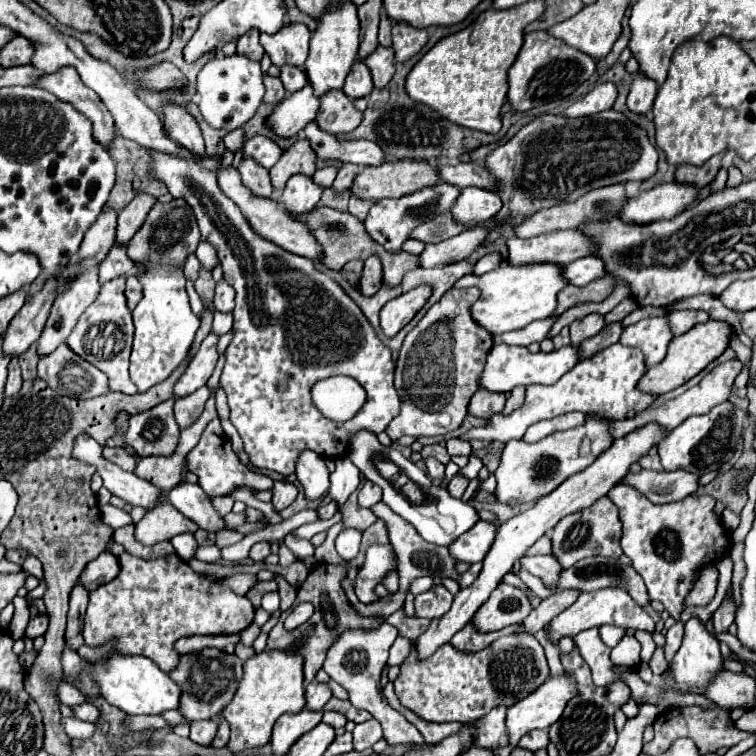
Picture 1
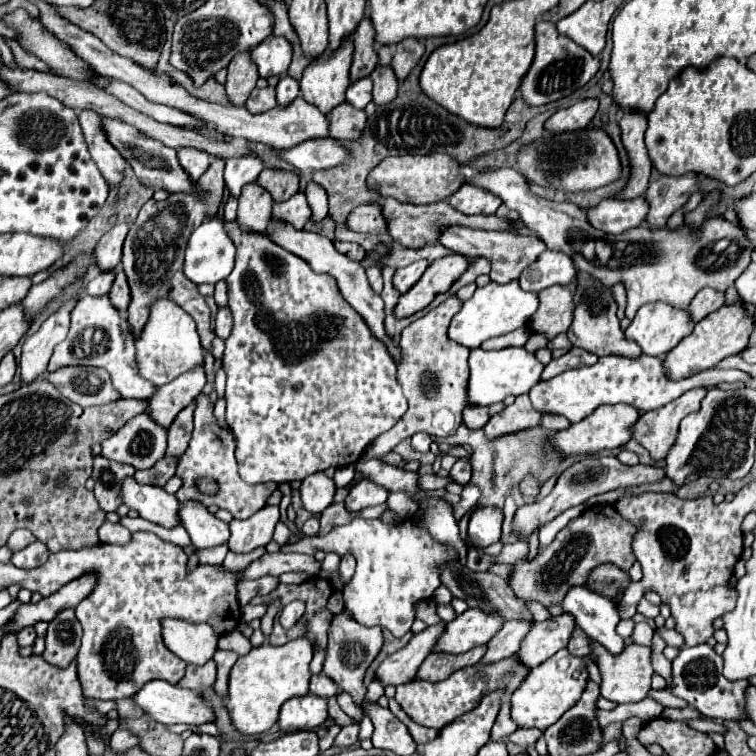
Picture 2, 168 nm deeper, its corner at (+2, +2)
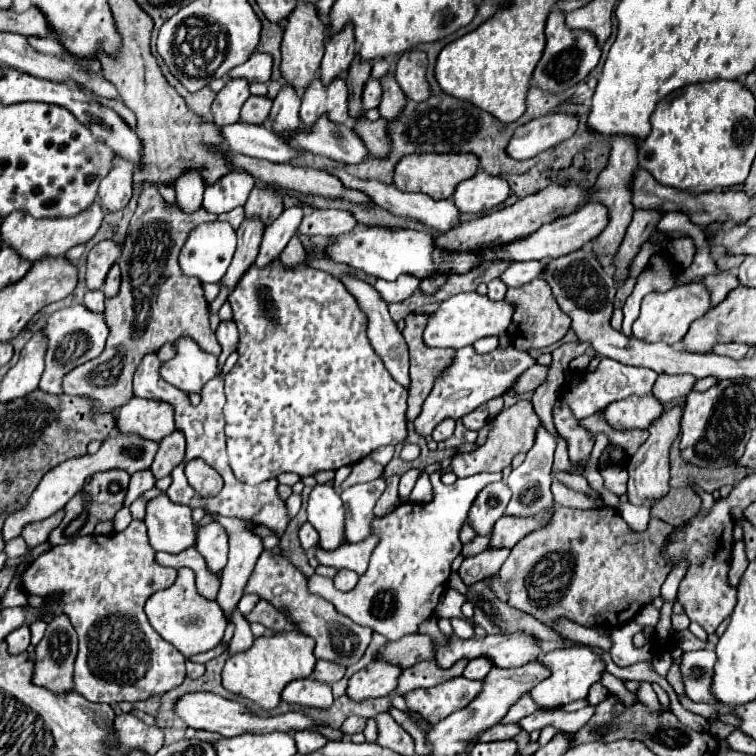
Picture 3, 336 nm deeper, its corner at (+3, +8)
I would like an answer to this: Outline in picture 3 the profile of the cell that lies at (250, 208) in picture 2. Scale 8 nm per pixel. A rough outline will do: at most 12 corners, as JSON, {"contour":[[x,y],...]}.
{"contour":[[244,219],[238,247],[222,279],[232,287],[254,263],[264,223]]}

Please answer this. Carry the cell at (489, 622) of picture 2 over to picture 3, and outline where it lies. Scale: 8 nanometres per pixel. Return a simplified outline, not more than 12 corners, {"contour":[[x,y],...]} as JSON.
{"contour":[[412,633],[390,641],[378,657],[408,669],[434,659],[436,641]]}

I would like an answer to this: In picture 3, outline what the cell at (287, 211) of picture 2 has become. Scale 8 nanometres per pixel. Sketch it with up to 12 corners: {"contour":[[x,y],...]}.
{"contour":[[296,203],[266,227],[256,265],[274,261],[302,221]]}

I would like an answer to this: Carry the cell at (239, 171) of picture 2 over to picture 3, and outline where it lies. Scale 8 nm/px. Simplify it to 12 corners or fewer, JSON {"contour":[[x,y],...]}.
{"contour":[[230,169],[208,185],[202,205],[224,213],[244,205],[256,179]]}

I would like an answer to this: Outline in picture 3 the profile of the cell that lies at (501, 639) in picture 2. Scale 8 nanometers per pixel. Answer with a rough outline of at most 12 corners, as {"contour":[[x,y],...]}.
{"contour":[[488,657],[472,659],[464,669],[468,679],[484,679],[492,667]]}

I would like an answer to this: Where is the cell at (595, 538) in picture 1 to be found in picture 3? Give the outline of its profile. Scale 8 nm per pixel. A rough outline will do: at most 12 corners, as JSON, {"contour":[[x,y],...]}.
{"contour":[[556,507],[500,569],[550,625],[618,627],[670,573],[672,525]]}

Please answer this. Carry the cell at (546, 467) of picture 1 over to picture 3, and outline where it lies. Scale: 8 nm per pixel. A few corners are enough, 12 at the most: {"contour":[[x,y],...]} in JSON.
{"contour":[[620,399],[602,413],[612,429],[646,429],[662,405],[648,399]]}

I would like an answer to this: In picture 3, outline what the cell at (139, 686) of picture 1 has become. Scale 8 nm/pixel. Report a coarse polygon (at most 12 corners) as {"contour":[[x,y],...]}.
{"contour":[[208,691],[184,693],[174,713],[194,729],[224,737],[316,729],[300,713],[254,717],[238,701]]}

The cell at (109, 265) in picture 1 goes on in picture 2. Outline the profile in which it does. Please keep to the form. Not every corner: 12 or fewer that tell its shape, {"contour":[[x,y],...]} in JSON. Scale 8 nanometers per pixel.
{"contour":[[113,271],[97,273],[85,285],[91,297],[103,297],[113,285]]}

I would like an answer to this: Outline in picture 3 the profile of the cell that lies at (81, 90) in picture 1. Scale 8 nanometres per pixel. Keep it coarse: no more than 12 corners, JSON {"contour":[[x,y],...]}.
{"contour":[[114,157],[98,197],[108,211],[126,207],[134,187],[132,167]]}

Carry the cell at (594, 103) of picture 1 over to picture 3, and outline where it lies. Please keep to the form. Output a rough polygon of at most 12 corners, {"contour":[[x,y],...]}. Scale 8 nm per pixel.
{"contour":[[550,113],[518,127],[508,155],[528,159],[570,139],[578,115]]}

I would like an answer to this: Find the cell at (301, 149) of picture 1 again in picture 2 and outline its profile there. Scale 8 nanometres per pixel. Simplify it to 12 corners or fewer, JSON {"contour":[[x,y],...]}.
{"contour":[[263,169],[257,183],[273,201],[287,201],[299,177],[281,169]]}

